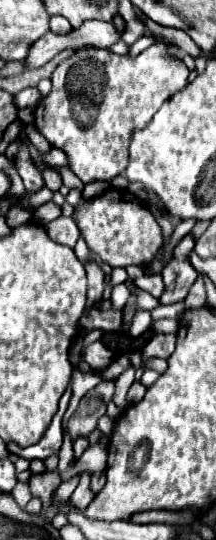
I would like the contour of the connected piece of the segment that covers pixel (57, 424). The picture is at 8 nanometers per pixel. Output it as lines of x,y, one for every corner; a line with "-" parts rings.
70,383
59,401
57,415
54,415
51,425
49,425
44,436
37,445
31,445
31,447
21,449
19,457
23,457
23,459
47,459
49,455
57,455
57,453
59,453
59,449
61,449
63,443
63,413
65,413
68,408
71,396
72,387

